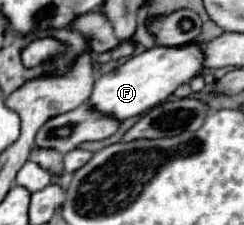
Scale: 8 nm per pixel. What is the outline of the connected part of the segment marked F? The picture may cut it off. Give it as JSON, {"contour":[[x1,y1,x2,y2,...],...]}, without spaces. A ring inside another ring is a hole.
{"contour":[[181,45,181,47,153,47,135,57,127,63,119,65,111,73,105,73,95,79,93,91,85,101,85,107,107,115,115,121,125,121,137,117,155,105,163,103,173,95,173,91,189,83,201,71,201,49,203,45]]}

